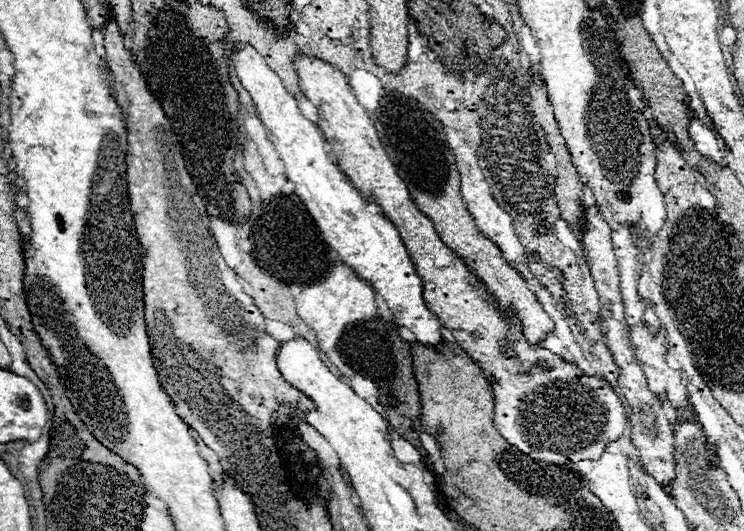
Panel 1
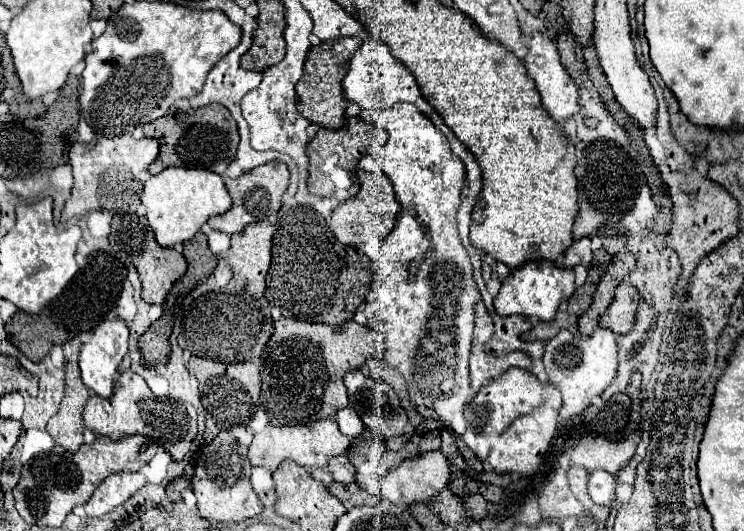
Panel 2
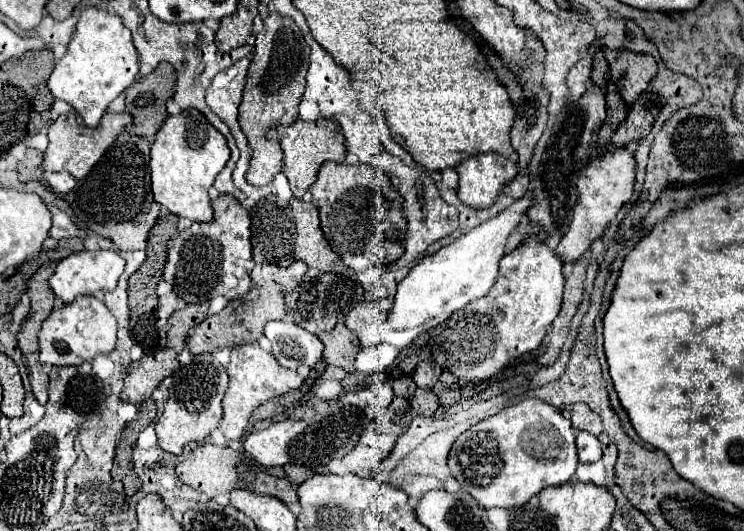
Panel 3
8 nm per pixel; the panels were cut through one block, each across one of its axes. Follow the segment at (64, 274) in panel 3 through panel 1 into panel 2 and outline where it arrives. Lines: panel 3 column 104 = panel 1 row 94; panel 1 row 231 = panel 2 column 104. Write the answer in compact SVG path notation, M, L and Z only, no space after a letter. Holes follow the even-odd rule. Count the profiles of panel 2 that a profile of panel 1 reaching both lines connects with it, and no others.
M112 318L112 320L104 320L100 322L94 332L92 332L92 338L90 342L82 344L80 348L80 372L82 372L82 380L84 384L96 392L98 396L110 396L112 394L112 386L114 386L114 374L118 370L118 364L122 362L126 350L128 350L128 326L124 320L120 318Z

